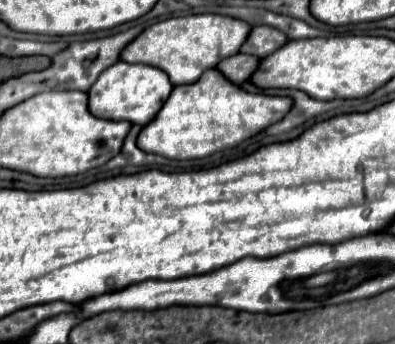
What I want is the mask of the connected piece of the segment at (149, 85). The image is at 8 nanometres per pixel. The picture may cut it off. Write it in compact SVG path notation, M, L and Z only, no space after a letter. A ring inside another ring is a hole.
M115 63L107 67L99 75L99 79L91 85L87 91L87 107L91 115L99 119L113 119L113 121L129 121L137 125L147 125L159 111L159 107L165 103L167 95L171 93L173 85L169 83L169 77L151 65L129 65L129 63Z

